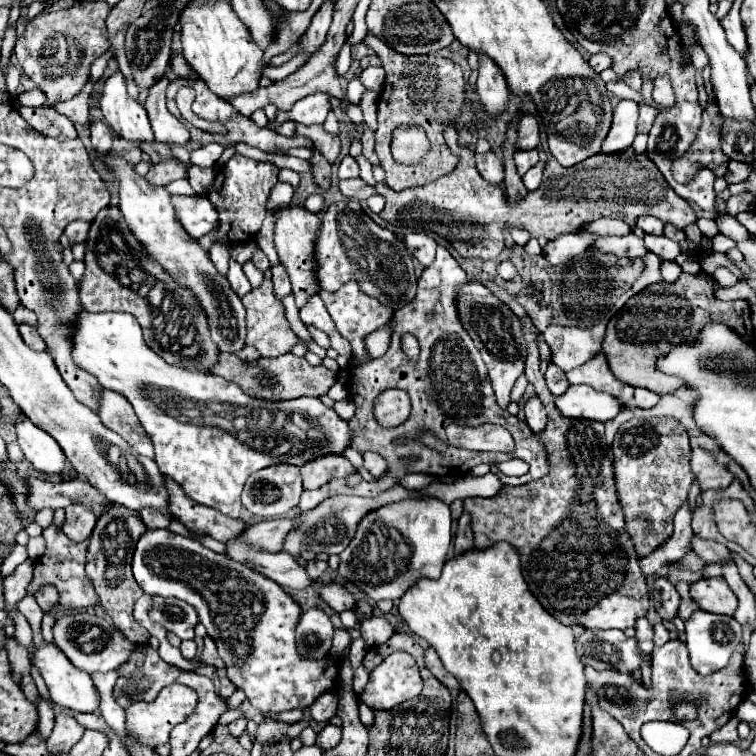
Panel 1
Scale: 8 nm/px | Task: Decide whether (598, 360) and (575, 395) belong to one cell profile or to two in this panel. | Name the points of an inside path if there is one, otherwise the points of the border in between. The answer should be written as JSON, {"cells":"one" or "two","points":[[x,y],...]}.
{"cells":"two","points":[[570,384],[585,384],[593,387],[593,389],[596,389],[597,391],[610,393],[610,396],[616,397],[621,402],[622,408]]}

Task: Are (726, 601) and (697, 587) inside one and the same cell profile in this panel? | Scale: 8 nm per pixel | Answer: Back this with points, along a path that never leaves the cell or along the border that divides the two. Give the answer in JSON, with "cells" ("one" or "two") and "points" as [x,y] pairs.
{"cells":"one","points":[[711,596]]}

